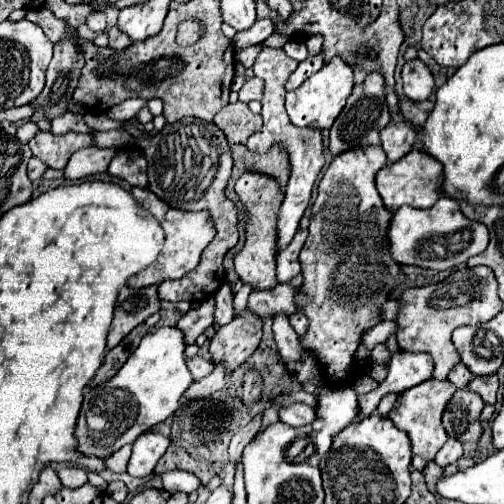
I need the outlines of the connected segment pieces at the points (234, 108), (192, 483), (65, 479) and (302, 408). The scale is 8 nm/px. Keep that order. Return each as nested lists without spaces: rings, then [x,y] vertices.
[[[236,102],[220,110],[214,124],[218,124],[230,144],[246,144],[246,140],[254,132],[258,132],[258,128],[262,128],[262,118],[258,114],[252,114],[248,104]]]
[[[174,470],[174,472],[162,474],[162,488],[166,492],[186,492],[186,494],[190,494],[190,492],[200,488],[200,480],[190,472]]]
[[[60,468],[58,476],[60,476],[62,486],[70,488],[70,490],[76,490],[88,482],[88,476],[78,468]]]
[[[292,402],[288,406],[282,406],[280,412],[278,412],[280,420],[284,424],[290,424],[294,428],[298,426],[306,426],[306,424],[312,424],[314,422],[314,408],[308,406],[308,404],[302,404],[302,402]]]

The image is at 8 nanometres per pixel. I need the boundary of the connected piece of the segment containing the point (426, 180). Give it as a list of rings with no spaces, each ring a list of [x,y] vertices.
[[[418,148],[410,150],[398,162],[386,164],[376,174],[376,188],[388,212],[396,212],[404,204],[414,208],[430,208],[442,196],[440,184],[442,184],[442,164],[438,164],[434,158],[420,152]]]

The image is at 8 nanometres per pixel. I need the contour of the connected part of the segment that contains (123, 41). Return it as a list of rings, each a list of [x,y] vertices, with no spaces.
[[[118,28],[108,30],[108,48],[124,50],[128,46],[130,46],[130,38],[126,38],[126,34],[122,34]]]

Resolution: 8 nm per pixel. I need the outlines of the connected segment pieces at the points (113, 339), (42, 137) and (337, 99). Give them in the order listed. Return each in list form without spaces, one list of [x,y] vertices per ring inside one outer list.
[[[122,286],[116,298],[114,320],[110,324],[106,348],[118,346],[118,342],[126,334],[130,334],[138,324],[142,324],[148,316],[152,316],[158,310],[160,310],[160,300],[156,294],[156,286],[148,286],[140,290]]]
[[[36,132],[28,146],[32,148],[32,154],[40,158],[48,168],[62,170],[76,150],[84,146],[94,146],[94,138],[92,134],[80,132],[66,132],[62,136],[54,136],[50,132]]]
[[[334,58],[330,64],[326,64],[320,72],[310,76],[300,88],[286,94],[286,112],[294,126],[300,128],[314,128],[314,130],[330,130],[334,120],[340,116],[346,98],[350,96],[354,86],[352,68],[344,64],[340,58]]]

